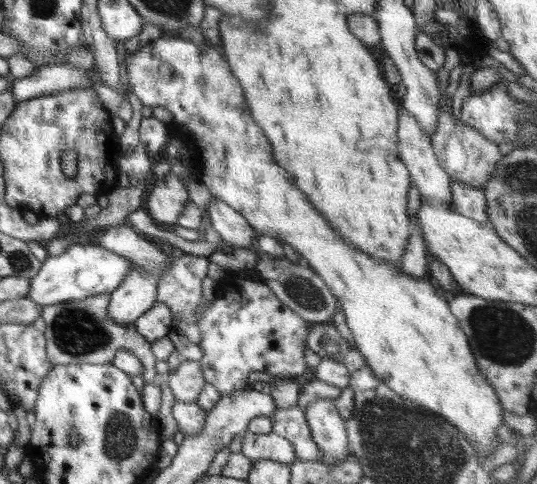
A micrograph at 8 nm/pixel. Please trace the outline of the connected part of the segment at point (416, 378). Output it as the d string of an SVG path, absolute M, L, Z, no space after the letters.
M163 35L157 41L151 42L137 49L137 52L129 54L126 58L126 68L132 93L135 94L135 97L139 99L139 102L143 106L149 106L150 108L163 107L173 116L173 123L177 121L177 125L183 127L183 131L193 139L195 147L201 147L201 145L203 145L203 149L199 149L199 151L201 151L201 157L207 157L207 159L203 159L203 163L201 163L201 183L207 186L212 197L223 200L229 207L238 211L248 221L248 225L253 230L261 233L261 236L275 238L275 240L282 239L285 243L289 244L299 256L305 259L304 263L314 270L325 282L325 285L329 287L330 292L336 297L336 300L343 308L345 321L349 329L351 329L353 339L357 345L356 349L361 352L361 355L364 357L364 360L367 362L372 374L374 374L376 378L381 379L385 385L388 385L400 396L405 396L411 401L415 401L417 404L424 405L425 408L432 409L433 412L437 412L440 416L443 416L445 420L449 420L449 423L457 428L459 432L464 433L464 436L474 445L476 456L486 456L494 452L494 449L498 446L499 431L503 430L502 413L505 409L500 404L494 387L491 387L491 383L487 382L487 379L483 378L483 375L479 373L478 365L476 364L469 342L467 341L467 336L461 329L458 319L452 314L448 301L437 295L435 292L435 283L429 277L415 278L410 276L401 269L401 265L397 267L395 264L390 264L385 260L368 256L366 253L360 252L359 249L347 245L337 233L331 231L328 221L320 215L316 207L308 200L306 193L295 187L293 181L291 181L291 176L287 177L288 173L285 173L285 171L277 165L273 157L271 143L269 143L267 137L265 137L263 130L253 121L249 105L245 100L239 80L233 75L230 65L226 60L226 54L223 53L222 50L213 48L209 41L206 42L207 45L202 48L185 37Z

